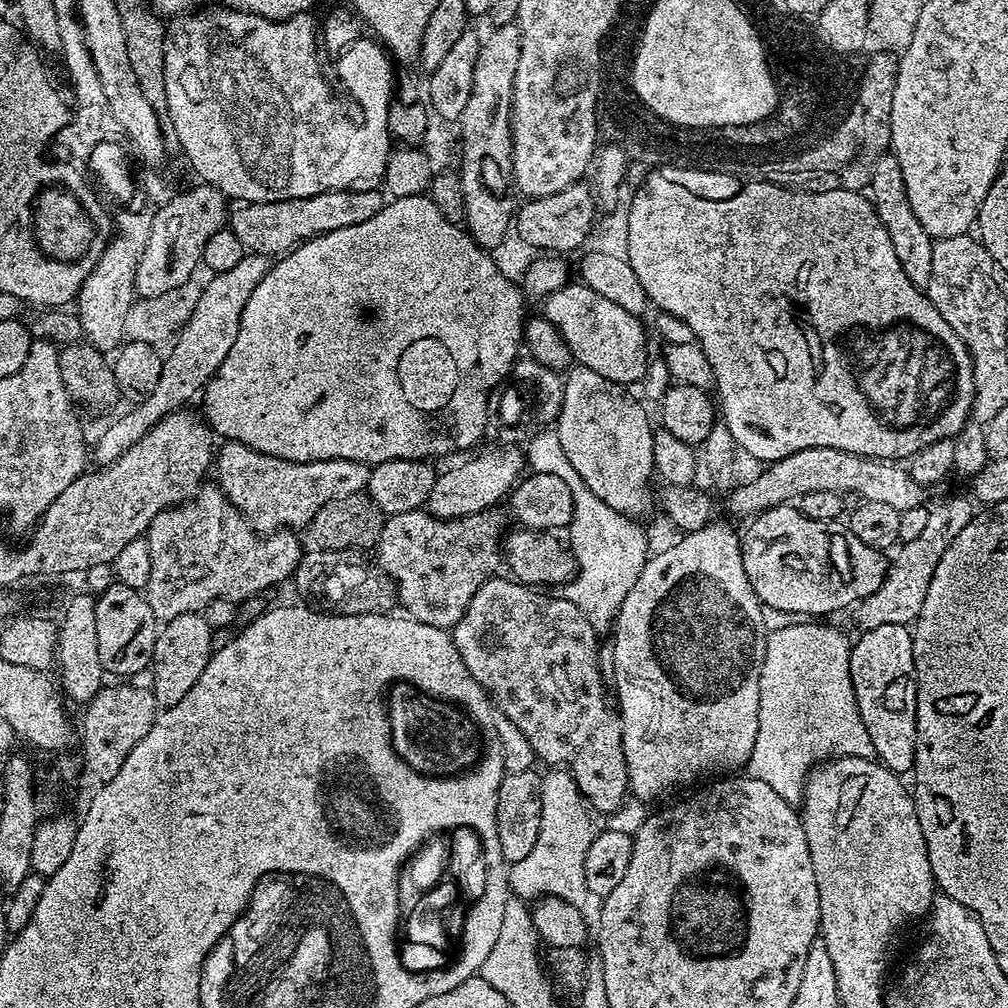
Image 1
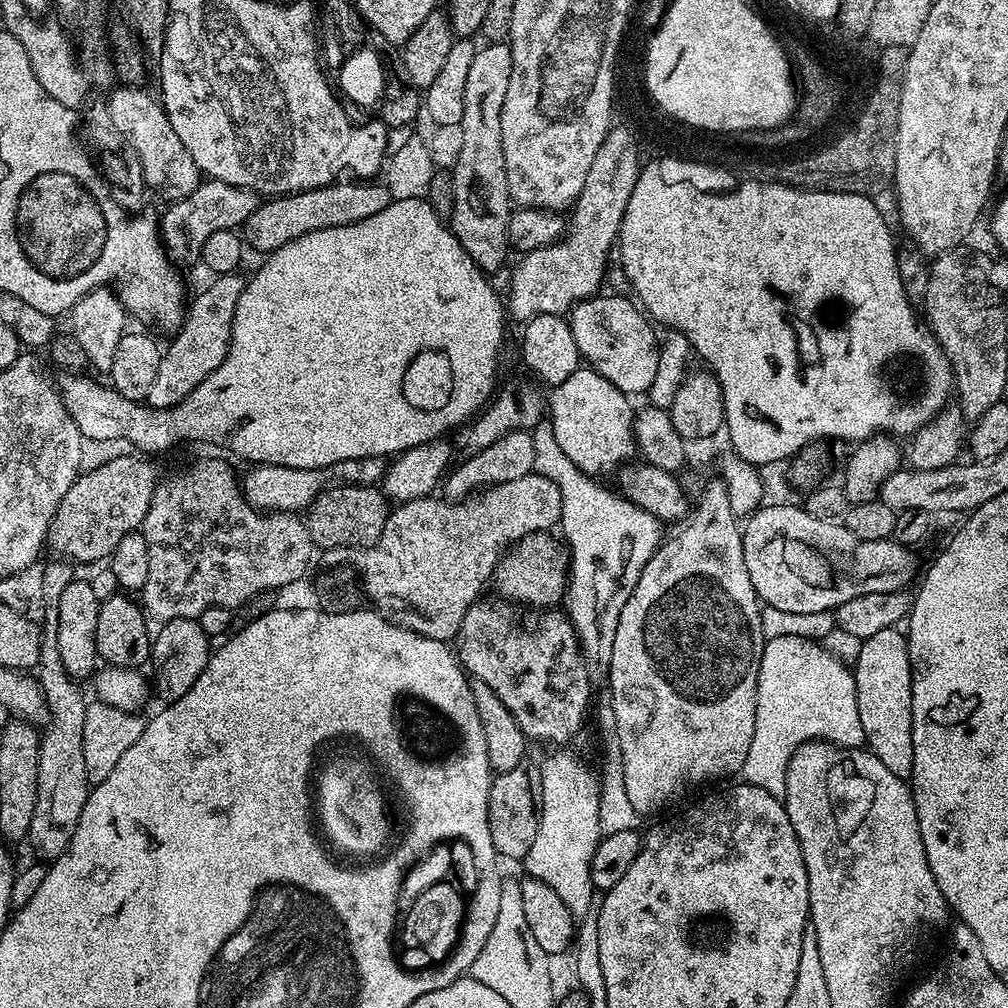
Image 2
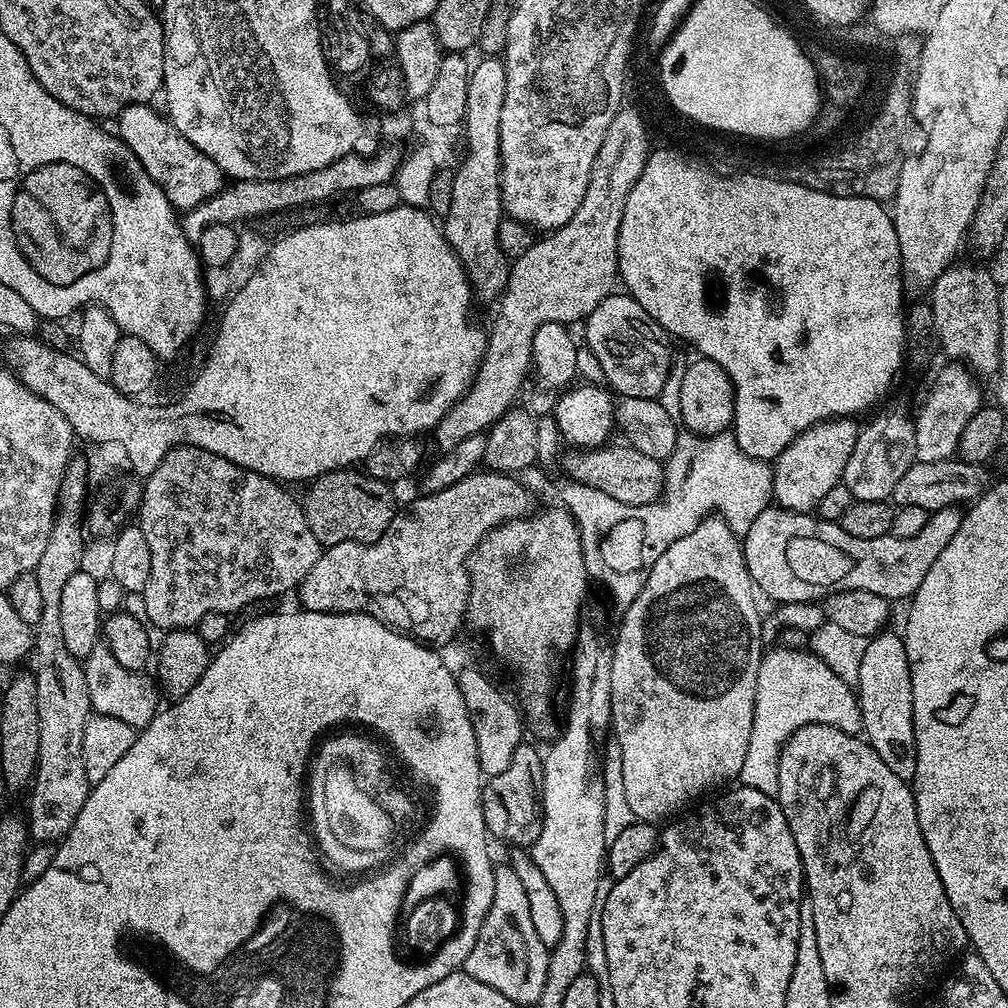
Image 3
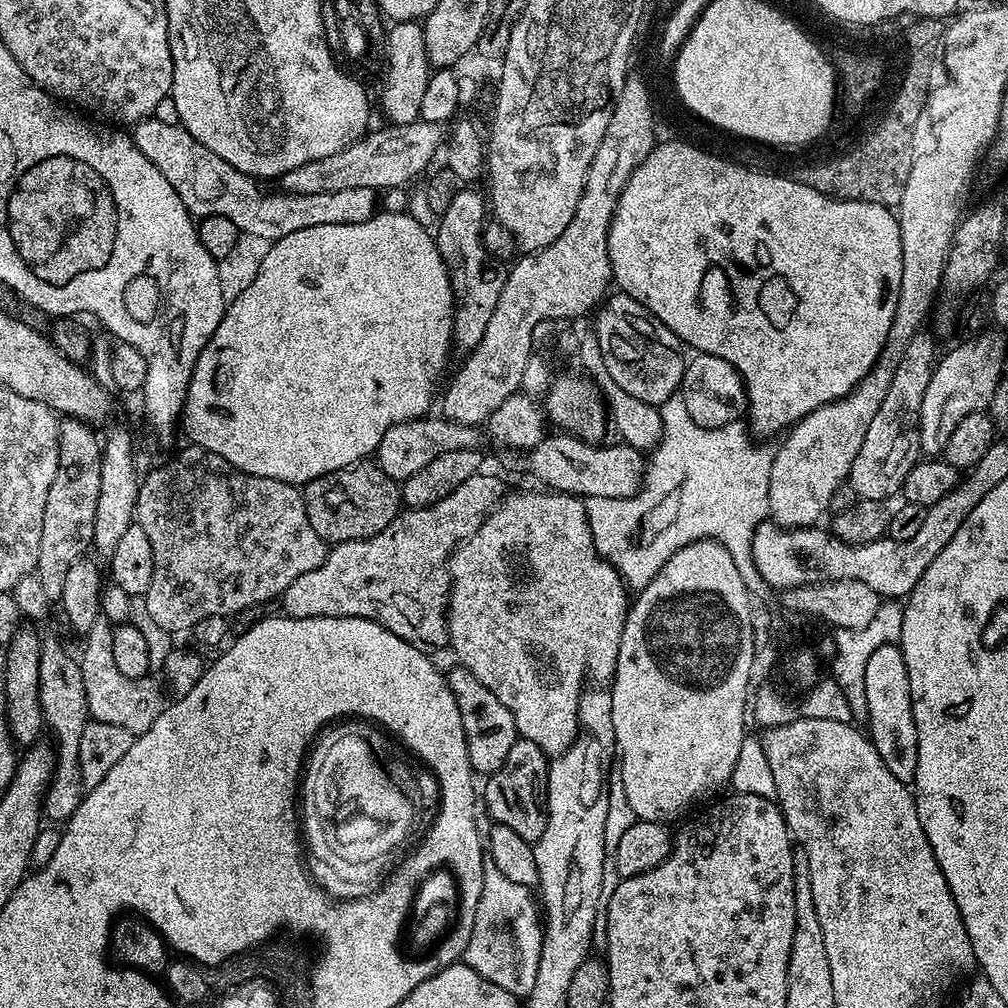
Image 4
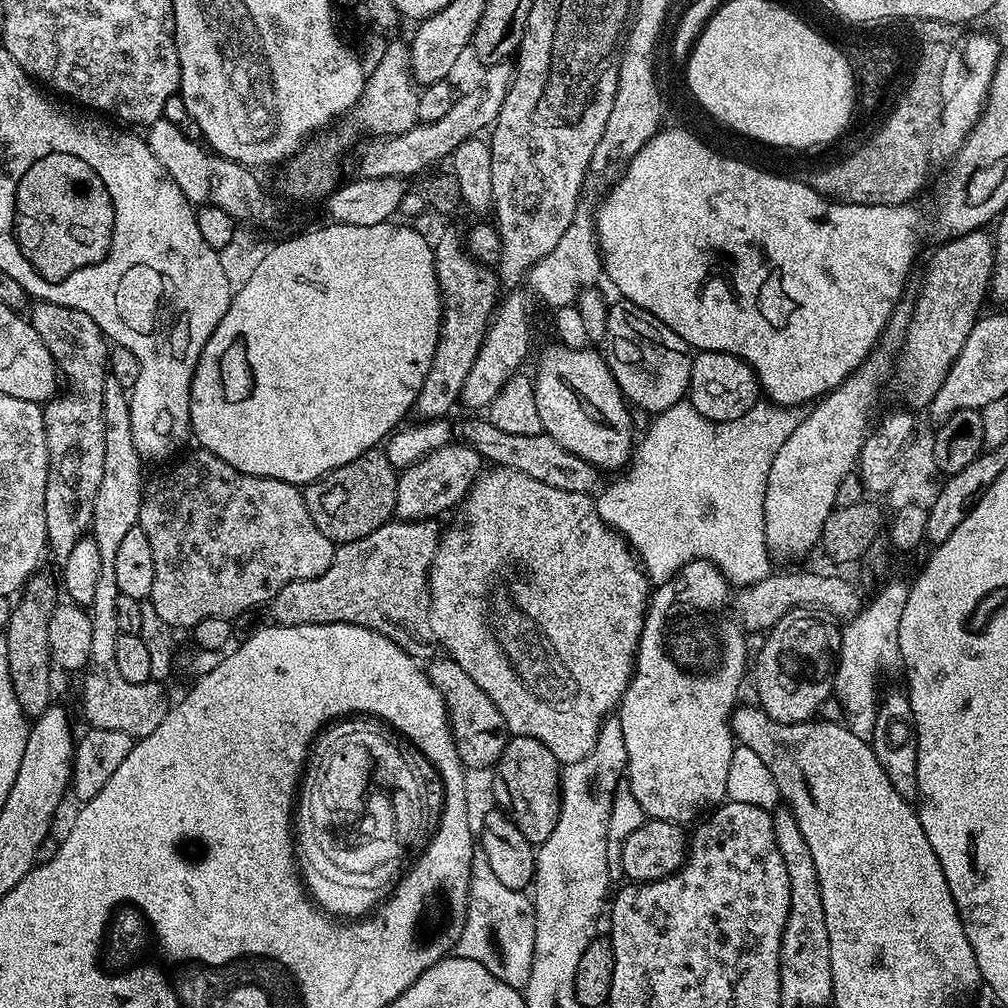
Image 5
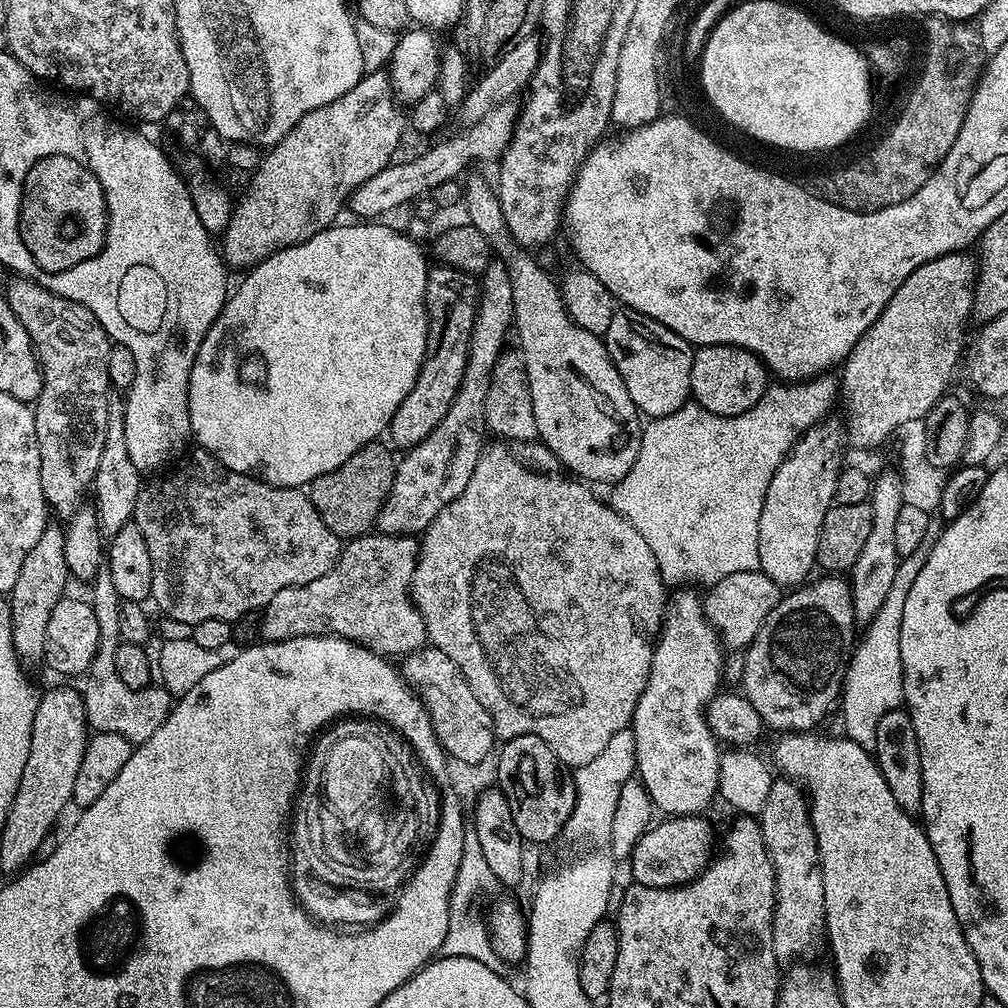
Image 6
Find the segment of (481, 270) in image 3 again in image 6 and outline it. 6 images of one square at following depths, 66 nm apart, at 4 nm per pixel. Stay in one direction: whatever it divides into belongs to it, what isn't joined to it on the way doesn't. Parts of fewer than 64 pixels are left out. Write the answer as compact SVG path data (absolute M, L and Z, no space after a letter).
M437 263L429 267L426 286L428 349L424 361L420 364L414 390L406 394L402 406L398 406L386 429L387 435L392 435L393 442L400 450L413 448L418 442L425 440L436 429L438 422L442 422L446 410L450 410L454 394L458 394L462 374L466 370L470 338L474 330L476 308L479 305L480 286L477 277L452 268L449 264Z

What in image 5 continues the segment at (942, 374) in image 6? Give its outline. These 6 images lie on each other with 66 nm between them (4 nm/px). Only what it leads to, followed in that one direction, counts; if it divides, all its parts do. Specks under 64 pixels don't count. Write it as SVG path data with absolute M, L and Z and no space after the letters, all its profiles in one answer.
M979 230L953 236L932 256L924 272L924 285L914 296L910 326L906 330L904 347L898 355L898 378L908 387L908 400L916 408L927 409L938 386L946 382L954 358L962 354L970 330L974 330L981 315L992 282L994 266L994 236L991 231Z

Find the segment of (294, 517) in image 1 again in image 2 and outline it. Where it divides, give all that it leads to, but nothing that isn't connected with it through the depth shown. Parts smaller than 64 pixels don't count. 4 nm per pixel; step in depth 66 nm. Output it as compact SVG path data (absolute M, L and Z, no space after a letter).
M367 456L354 458L346 462L338 462L333 468L315 468L314 470L298 470L288 466L273 464L258 464L249 467L248 473L243 473L242 487L244 496L253 508L266 512L295 512L297 514L308 510L324 489L329 487L328 476L333 476L337 485L360 485L370 487L379 485L384 479L386 460L383 456Z

